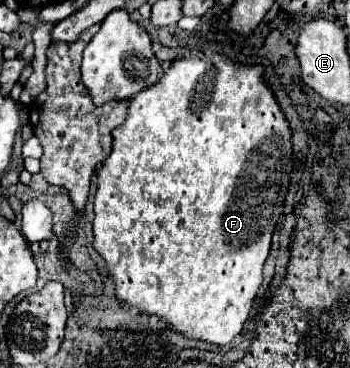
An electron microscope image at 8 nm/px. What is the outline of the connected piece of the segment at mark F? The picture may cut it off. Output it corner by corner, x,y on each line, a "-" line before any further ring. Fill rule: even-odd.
203,53
203,57
177,59
163,73
155,87
141,91
131,99
131,107
127,111
127,119
123,125
113,131
113,151
105,159
101,171
97,173
97,193
95,193
95,219
93,247
105,259
109,273
115,279
115,295
129,307
137,307
139,311
147,311
151,315
159,315
169,321
169,325
183,333
185,337
203,339
215,345
227,345
233,341
243,323
249,317
257,291
263,283
263,265
271,251
271,237
277,225
277,219
283,211
283,203
287,197
287,187
291,179
291,161
293,161
293,131
291,125
281,111
281,105
275,99
273,87
265,79
265,65
249,65
229,59
227,55

